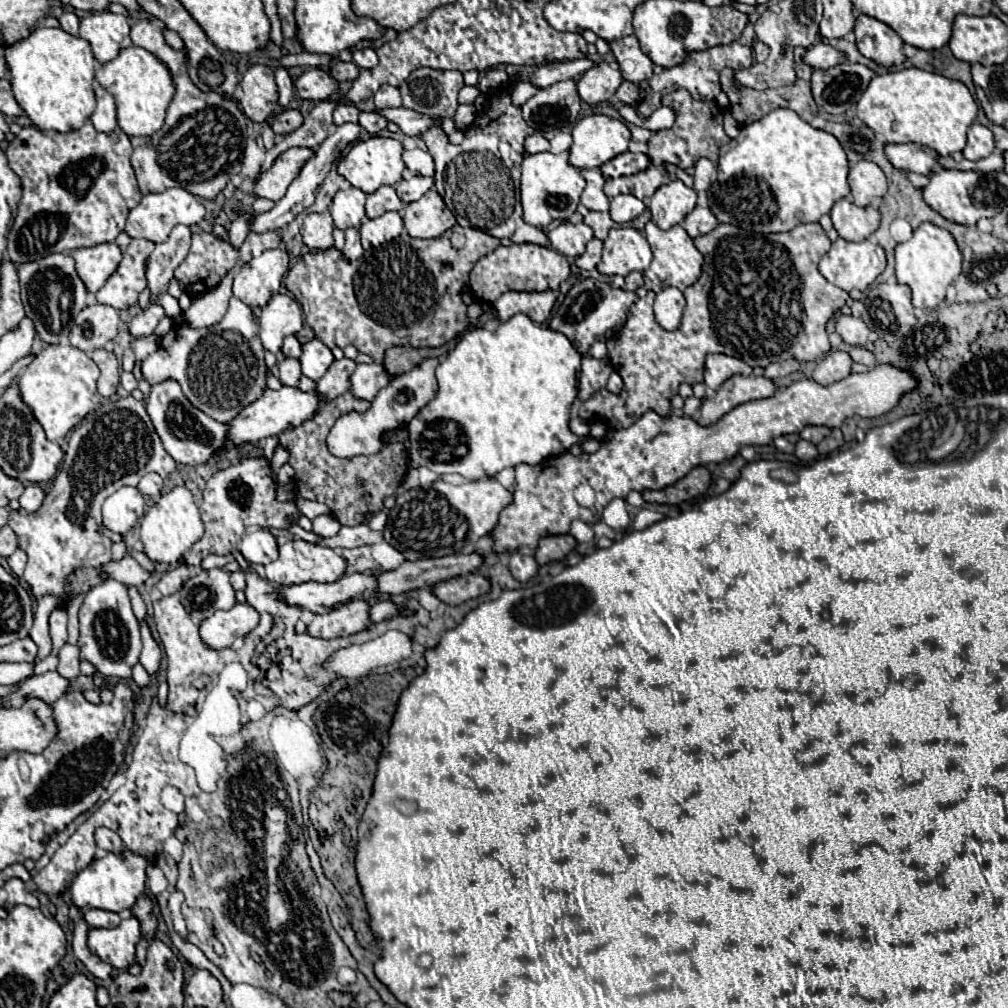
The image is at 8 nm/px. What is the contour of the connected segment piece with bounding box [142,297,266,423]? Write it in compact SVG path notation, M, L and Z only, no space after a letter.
M232 297L224 319L210 329L190 329L186 323L174 325L162 337L158 351L142 361L142 373L150 385L176 379L194 407L220 423L230 423L266 389L264 347L258 337L258 319L246 303Z

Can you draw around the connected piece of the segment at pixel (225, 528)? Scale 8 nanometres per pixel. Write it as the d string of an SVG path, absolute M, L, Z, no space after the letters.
M246 459L238 465L230 465L214 473L204 489L204 499L200 503L202 523L206 525L206 533L200 541L196 541L188 553L188 563L198 565L206 555L230 555L242 535L248 529L258 527L288 527L288 515L298 521L298 511L292 503L278 503L274 483L270 479L270 465L260 459Z

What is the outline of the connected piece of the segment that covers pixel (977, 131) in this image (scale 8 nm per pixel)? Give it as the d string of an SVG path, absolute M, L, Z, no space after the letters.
M972 123L968 129L968 143L964 147L964 157L968 161L978 161L988 157L994 151L994 137L992 131L980 123Z

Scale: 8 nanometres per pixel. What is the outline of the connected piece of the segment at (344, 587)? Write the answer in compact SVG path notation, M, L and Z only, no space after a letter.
M352 573L342 575L334 583L306 581L300 585L278 585L274 593L288 605L324 615L352 599L370 599L376 593L376 579L374 575Z

